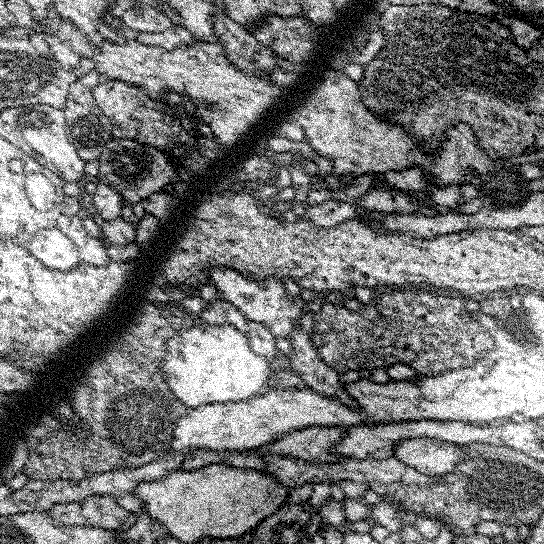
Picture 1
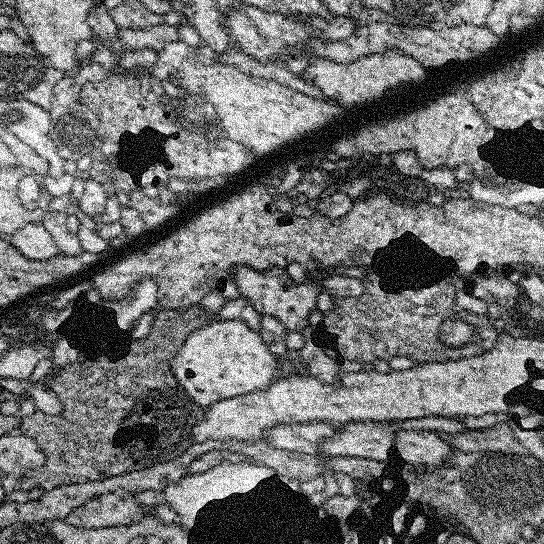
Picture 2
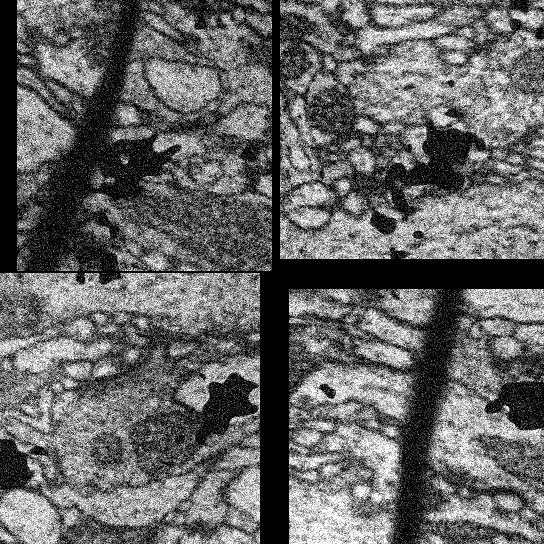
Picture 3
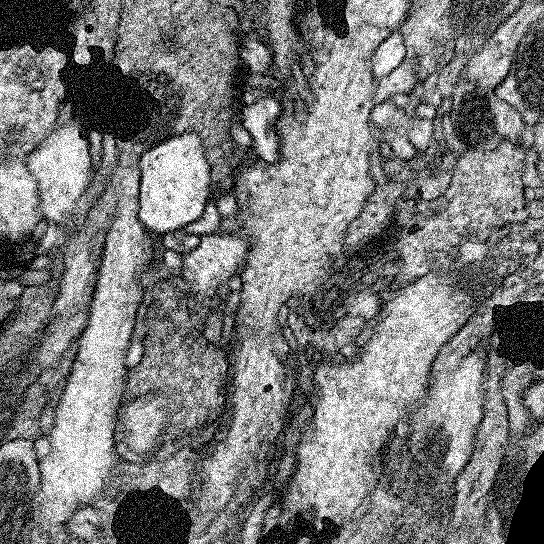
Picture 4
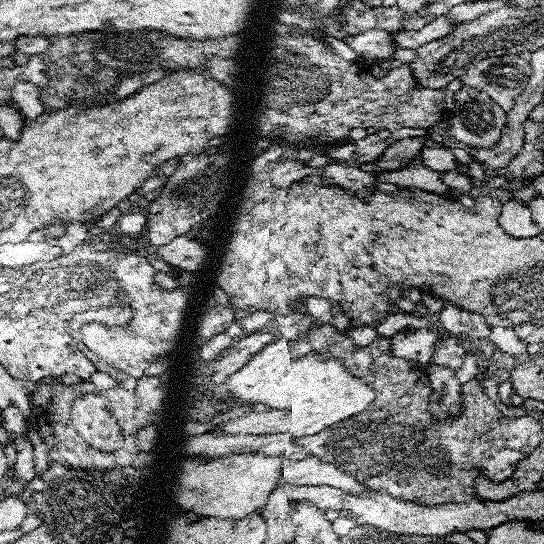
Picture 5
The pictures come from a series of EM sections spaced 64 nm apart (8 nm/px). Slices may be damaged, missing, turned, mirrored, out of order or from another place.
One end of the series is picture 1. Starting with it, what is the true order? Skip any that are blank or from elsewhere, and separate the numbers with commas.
1, 2, 4, 3, 5

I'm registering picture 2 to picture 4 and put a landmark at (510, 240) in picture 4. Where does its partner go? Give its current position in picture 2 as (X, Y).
(173, 74)

